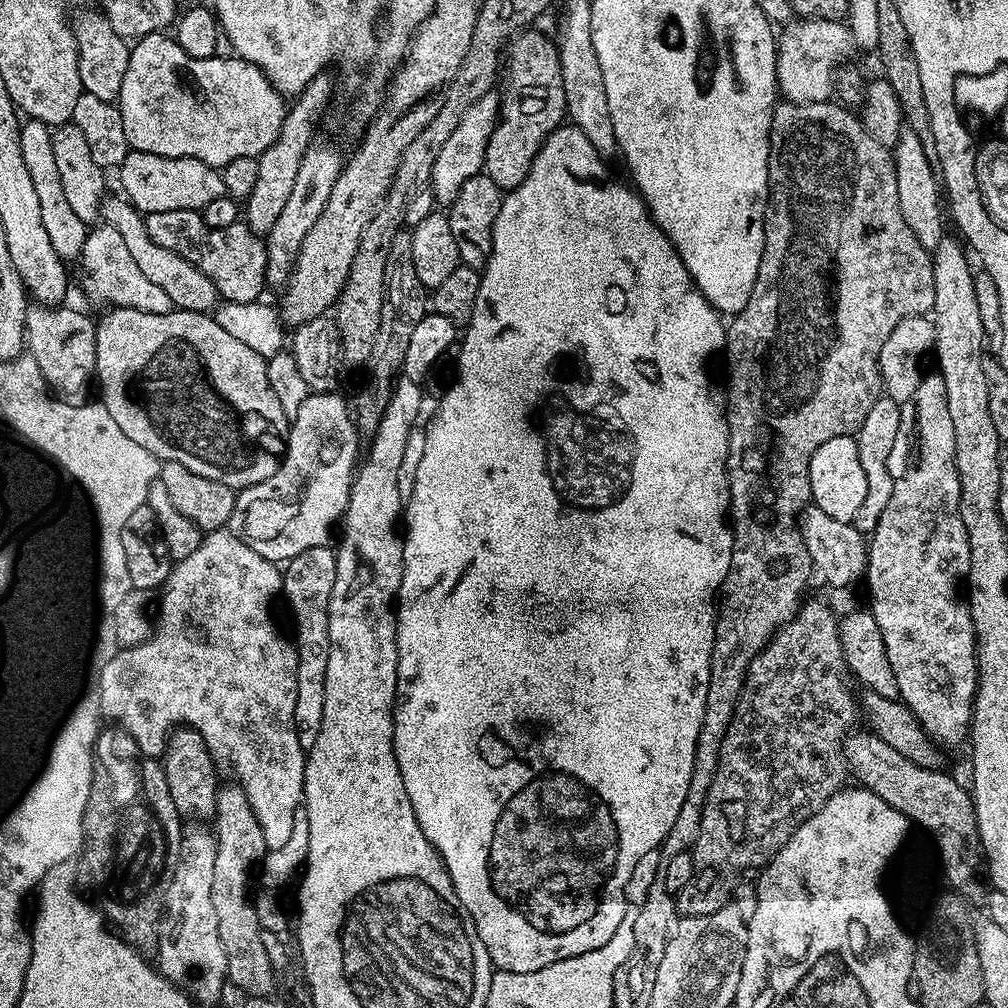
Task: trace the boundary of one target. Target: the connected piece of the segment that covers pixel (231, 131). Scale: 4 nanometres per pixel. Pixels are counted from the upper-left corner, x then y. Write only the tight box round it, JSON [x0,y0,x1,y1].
[118,32,286,170]

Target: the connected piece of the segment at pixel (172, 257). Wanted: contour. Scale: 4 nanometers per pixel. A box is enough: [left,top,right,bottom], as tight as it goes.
[100,195,218,313]

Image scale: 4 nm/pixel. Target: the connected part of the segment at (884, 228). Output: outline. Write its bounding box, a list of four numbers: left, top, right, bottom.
[658,102,934,862]

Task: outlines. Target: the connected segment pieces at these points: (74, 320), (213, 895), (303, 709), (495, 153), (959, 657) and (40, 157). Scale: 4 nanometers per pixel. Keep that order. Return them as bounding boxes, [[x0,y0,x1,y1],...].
[[24,303,96,406],[210,782,277,996],[282,547,336,750],[483,30,566,190],[867,370,978,749],[20,119,89,262]]

